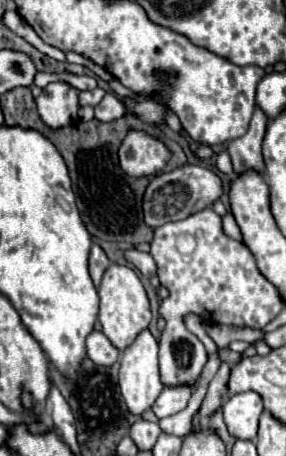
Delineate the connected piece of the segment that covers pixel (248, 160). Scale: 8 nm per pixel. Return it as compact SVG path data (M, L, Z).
M255 108L247 134L229 142L229 156L233 160L233 168L237 174L247 170L255 170L259 174L263 172L265 164L261 156L261 142L265 136L265 128L267 116L259 108Z

